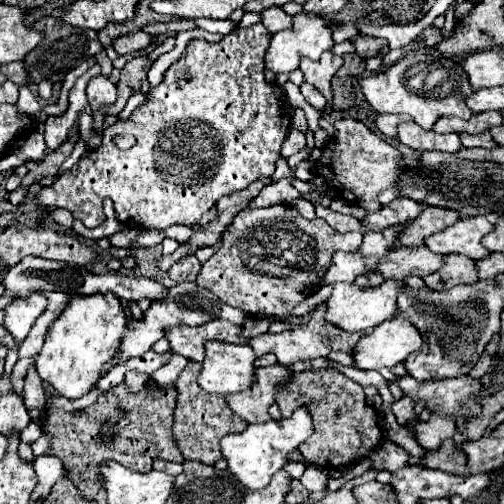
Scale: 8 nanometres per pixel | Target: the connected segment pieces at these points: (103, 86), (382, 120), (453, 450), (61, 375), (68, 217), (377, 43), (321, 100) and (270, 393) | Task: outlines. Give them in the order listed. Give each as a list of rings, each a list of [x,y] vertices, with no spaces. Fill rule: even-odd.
[[[96,76],[96,78],[90,80],[90,84],[88,84],[88,88],[86,88],[86,94],[88,94],[88,102],[90,102],[92,112],[100,112],[102,106],[116,104],[118,88],[116,88],[116,84],[112,84],[108,78]]]
[[[380,114],[376,118],[376,126],[386,138],[396,138],[396,128],[400,124],[400,118],[396,114]]]
[[[444,440],[442,446],[436,452],[426,452],[426,460],[424,460],[426,468],[436,468],[442,472],[450,472],[450,474],[458,474],[458,476],[468,476],[468,462],[462,454],[460,448],[454,446],[452,440]]]
[[[114,294],[78,296],[48,330],[42,352],[36,356],[36,370],[42,380],[52,384],[58,396],[78,400],[100,380],[102,368],[120,352],[120,336],[126,332],[122,302]]]
[[[65,209],[51,212],[51,217],[64,230],[69,229],[74,221],[71,212]]]
[[[358,34],[354,40],[352,40],[354,48],[356,48],[356,54],[362,58],[362,60],[368,60],[372,56],[378,54],[380,48],[384,48],[388,42],[382,40],[382,38],[372,38],[372,36],[364,36],[364,34]]]
[[[304,82],[302,86],[300,86],[300,92],[302,92],[302,96],[304,96],[304,100],[310,104],[310,106],[314,106],[316,110],[322,110],[324,106],[326,106],[326,98],[312,86],[312,84],[308,84],[308,82]]]
[[[282,364],[258,368],[256,384],[250,390],[226,396],[230,408],[248,424],[272,420],[268,408],[276,402],[276,392],[288,384],[288,380],[292,380],[292,374],[294,372]]]

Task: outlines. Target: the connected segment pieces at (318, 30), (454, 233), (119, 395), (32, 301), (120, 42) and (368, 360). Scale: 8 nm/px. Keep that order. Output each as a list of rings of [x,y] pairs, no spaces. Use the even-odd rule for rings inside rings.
[[[300,12],[292,16],[292,22],[292,30],[282,30],[272,36],[266,52],[266,68],[274,74],[290,74],[298,68],[300,58],[319,60],[324,50],[334,46],[332,30],[324,18]]]
[[[486,216],[460,218],[454,226],[426,238],[426,246],[438,254],[466,254],[474,260],[482,260],[490,252],[482,246],[482,238],[492,232],[494,224]]]
[[[116,386],[112,390],[114,396],[108,398],[108,392],[98,398],[96,404],[88,406],[82,412],[64,412],[56,408],[46,410],[44,430],[52,434],[52,446],[48,454],[58,456],[68,472],[68,478],[76,484],[86,500],[94,500],[98,490],[102,488],[100,480],[96,480],[96,468],[108,460],[116,460],[122,466],[144,473],[152,470],[152,462],[156,458],[162,460],[184,462],[172,438],[168,438],[174,424],[174,408],[177,391],[175,386],[158,388],[154,392],[154,400],[150,400],[150,392],[142,390],[138,396],[132,396],[130,388]],[[124,406],[136,412],[120,412]],[[62,424],[68,424],[62,428]]]
[[[32,294],[22,300],[12,300],[4,310],[6,310],[6,320],[4,326],[8,332],[20,342],[28,336],[28,330],[36,322],[36,318],[46,310],[48,300],[44,294]]]
[[[130,32],[122,38],[116,38],[114,40],[114,48],[118,54],[126,54],[126,52],[132,52],[132,50],[144,50],[148,48],[152,42],[152,36],[146,34],[146,32]]]
[[[396,314],[392,320],[382,322],[370,334],[360,338],[360,342],[354,346],[354,362],[356,362],[356,368],[362,368],[362,370],[380,370],[384,366],[392,368],[404,362],[412,352],[420,352],[422,346],[424,346],[424,340],[416,330],[416,326],[408,324],[408,316]]]

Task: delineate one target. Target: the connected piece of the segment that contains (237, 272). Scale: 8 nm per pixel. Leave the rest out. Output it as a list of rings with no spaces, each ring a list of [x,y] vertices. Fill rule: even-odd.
[[[276,204],[268,208],[244,208],[242,212],[236,214],[230,230],[222,236],[222,248],[210,256],[202,264],[202,270],[196,278],[196,282],[208,290],[212,290],[222,302],[236,306],[250,314],[252,318],[274,318],[278,322],[284,322],[292,328],[300,328],[302,324],[308,322],[308,316],[316,312],[316,306],[304,314],[304,316],[292,316],[292,308],[296,308],[300,302],[306,302],[316,290],[318,282],[330,268],[332,256],[338,250],[348,250],[356,252],[362,244],[362,234],[358,232],[348,232],[340,234],[328,226],[324,218],[314,218],[306,220],[294,206],[290,204]]]

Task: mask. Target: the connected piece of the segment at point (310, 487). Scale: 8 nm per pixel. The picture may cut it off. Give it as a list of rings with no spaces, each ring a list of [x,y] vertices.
[[[308,465],[300,479],[303,486],[310,492],[317,492],[326,487],[328,481],[328,469],[319,466]]]

